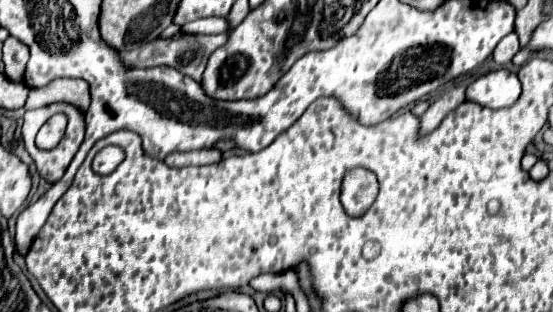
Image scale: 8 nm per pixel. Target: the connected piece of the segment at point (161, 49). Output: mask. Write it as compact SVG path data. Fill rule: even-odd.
M178 33L178 35L170 37L170 39L148 41L140 49L134 49L134 51L120 51L118 55L120 55L120 63L124 63L126 69L148 69L150 65L170 65L170 67L178 69L180 73L200 81L202 73L206 69L208 57L218 47L222 47L226 41L228 41L226 33L220 33L220 35L188 35L188 33Z

